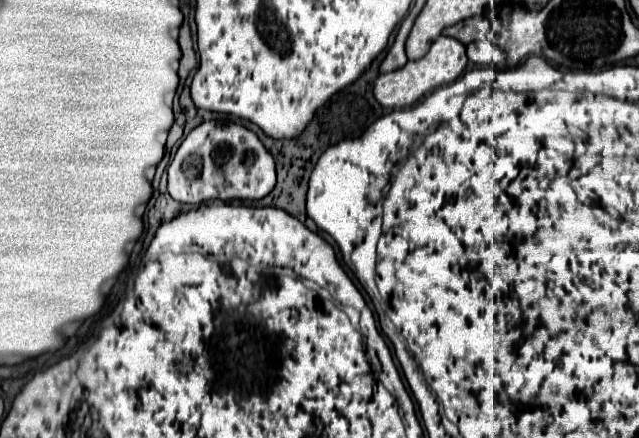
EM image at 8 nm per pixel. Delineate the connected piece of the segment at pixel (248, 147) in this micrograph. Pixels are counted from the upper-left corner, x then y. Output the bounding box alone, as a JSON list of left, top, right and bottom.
[168,121,276,205]

